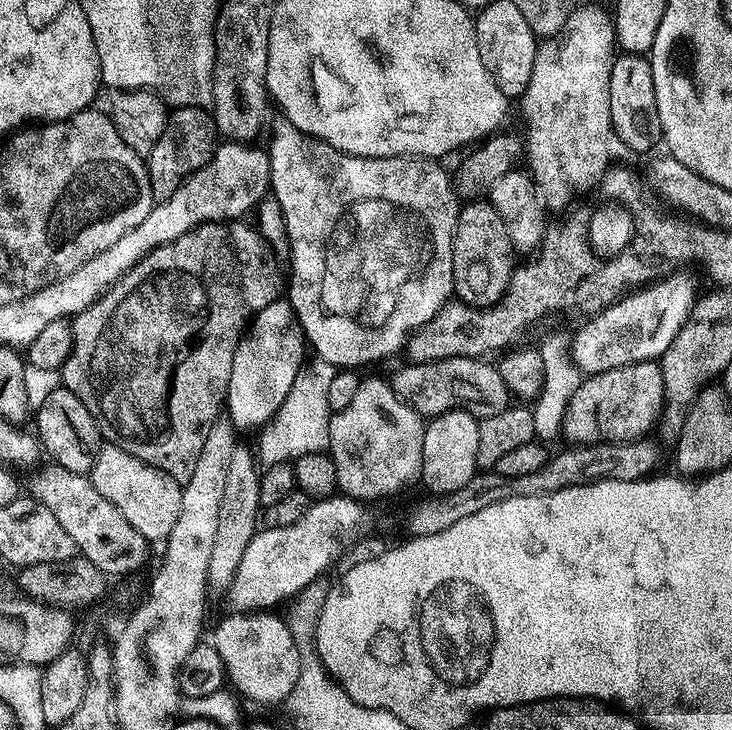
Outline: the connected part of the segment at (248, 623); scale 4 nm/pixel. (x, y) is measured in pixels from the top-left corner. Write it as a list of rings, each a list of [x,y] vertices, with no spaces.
[[[268,610],[230,612],[217,624],[213,636],[210,636],[210,642],[221,658],[229,685],[241,697],[244,695],[262,704],[283,703],[287,699],[297,681],[302,663],[299,645],[287,621],[276,614]]]

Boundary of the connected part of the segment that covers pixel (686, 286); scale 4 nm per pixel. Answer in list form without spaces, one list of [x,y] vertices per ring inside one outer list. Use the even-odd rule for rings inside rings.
[[[687,271],[673,272],[673,276],[665,275],[657,282],[637,287],[633,296],[625,295],[615,304],[601,308],[577,330],[576,337],[573,335],[570,340],[570,355],[581,373],[605,372],[643,360],[659,361],[698,299],[696,284],[684,273]]]

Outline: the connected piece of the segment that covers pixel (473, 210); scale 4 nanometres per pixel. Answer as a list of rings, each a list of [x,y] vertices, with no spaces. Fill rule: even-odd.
[[[484,198],[465,203],[456,218],[456,232],[452,235],[452,269],[454,270],[452,286],[455,299],[461,300],[470,308],[491,308],[493,304],[499,303],[512,277],[514,267],[512,256],[514,257],[514,249],[510,242],[510,234],[506,234],[506,226],[502,218],[498,218],[498,210],[494,210],[492,203]]]

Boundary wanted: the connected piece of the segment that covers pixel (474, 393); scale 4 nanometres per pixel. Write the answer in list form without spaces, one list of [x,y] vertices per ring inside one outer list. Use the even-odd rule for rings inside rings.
[[[459,356],[458,358],[446,358],[435,360],[425,364],[405,363],[405,368],[397,370],[390,376],[390,383],[394,394],[404,403],[410,405],[419,416],[431,418],[452,412],[455,408],[465,409],[471,416],[483,418],[490,414],[502,414],[502,410],[510,407],[510,397],[506,390],[506,382],[502,382],[502,374],[495,363],[487,364],[489,361],[475,356]]]

